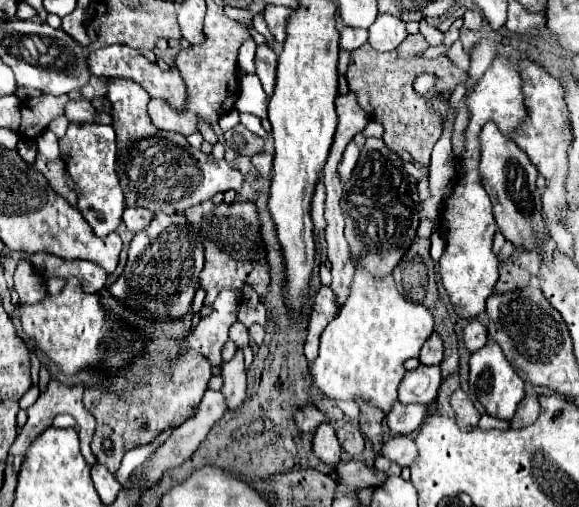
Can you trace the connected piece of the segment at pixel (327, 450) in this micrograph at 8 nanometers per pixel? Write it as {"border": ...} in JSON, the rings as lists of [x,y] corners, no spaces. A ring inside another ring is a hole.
{"border":[[[322,424],[318,426],[314,440],[312,440],[312,452],[316,458],[320,458],[324,464],[328,466],[336,466],[340,462],[340,442],[336,438],[336,430],[330,424]]]}

